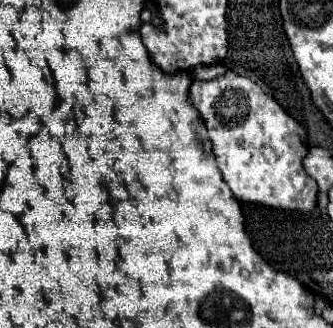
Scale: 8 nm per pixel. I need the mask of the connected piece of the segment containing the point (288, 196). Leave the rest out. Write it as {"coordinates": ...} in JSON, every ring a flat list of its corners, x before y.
{"coordinates":[[233,71,213,81,193,81,189,93,191,93,189,95,191,103,201,111,201,117,209,131,213,155,223,173,223,179,239,201,261,203,261,205,285,209,285,211,315,209,317,183,303,169,303,157,307,155,307,133,291,115,285,113,285,109,273,97,269,97,249,77,237,75]]}

